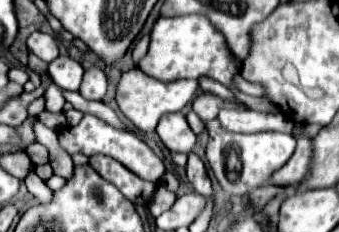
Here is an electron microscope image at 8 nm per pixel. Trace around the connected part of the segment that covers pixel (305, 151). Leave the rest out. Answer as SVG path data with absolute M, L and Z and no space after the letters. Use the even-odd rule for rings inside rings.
M299 137L295 153L279 171L271 175L267 185L275 185L275 187L297 185L305 177L305 173L309 173L309 163L311 163L311 139Z

